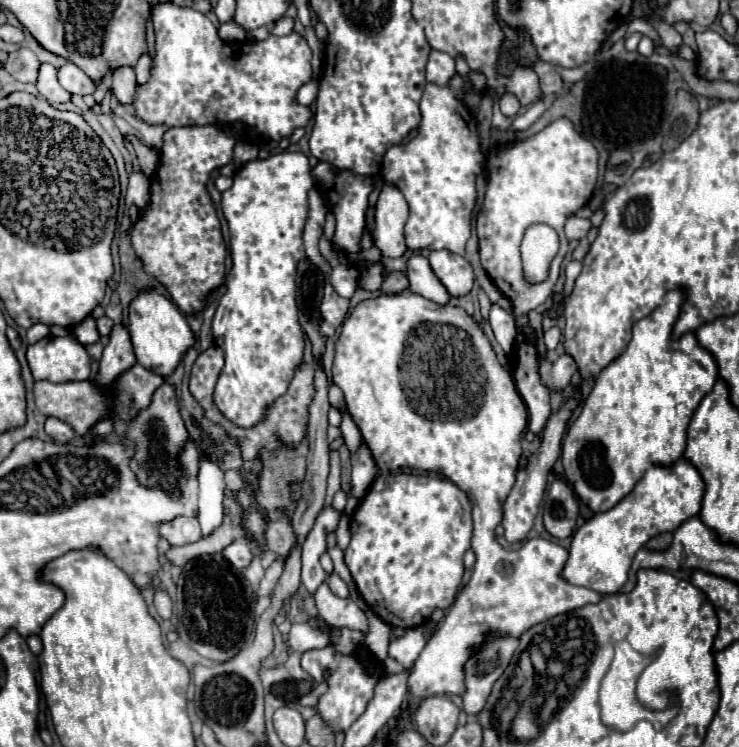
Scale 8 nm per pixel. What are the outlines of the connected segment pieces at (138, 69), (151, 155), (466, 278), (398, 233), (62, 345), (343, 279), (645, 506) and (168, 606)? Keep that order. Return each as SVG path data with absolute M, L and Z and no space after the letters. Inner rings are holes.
M149 54L142 55L140 60L138 60L135 66L136 82L138 82L138 84L148 82L148 78L150 78L150 65L151 58Z
M126 136L126 140L134 146L136 156L138 156L138 164L140 164L142 172L150 178L156 172L156 166L158 166L158 154L156 154L156 150L142 146L136 136Z
M434 250L428 256L434 274L448 288L454 298L460 298L472 290L474 272L472 266L462 258L448 250Z
M384 184L374 210L374 222L370 228L374 246L382 252L384 258L400 258L408 252L404 240L404 226L408 214L410 208L402 192L398 188Z
M46 336L30 344L26 360L34 380L72 382L90 378L90 356L86 348L70 336Z
M338 264L330 272L330 282L342 298L352 298L354 290L358 288L358 278L360 278L360 272L354 266Z
M680 458L672 466L652 466L636 482L634 490L604 514L592 516L574 534L562 578L574 586L590 588L598 594L616 594L628 580L634 554L654 536L674 532L700 512L704 482L696 468Z
M154 588L154 606L164 620L172 616L172 600L164 588Z

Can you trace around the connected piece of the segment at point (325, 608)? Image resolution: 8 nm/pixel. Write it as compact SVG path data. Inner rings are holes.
M322 584L316 590L314 598L316 598L318 616L324 618L330 626L360 630L360 632L368 634L368 618L366 618L366 614L350 598L338 598L338 596L334 596L330 592L328 584Z

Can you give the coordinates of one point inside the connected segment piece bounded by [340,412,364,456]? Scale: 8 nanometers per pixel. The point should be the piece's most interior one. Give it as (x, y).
(351, 434)

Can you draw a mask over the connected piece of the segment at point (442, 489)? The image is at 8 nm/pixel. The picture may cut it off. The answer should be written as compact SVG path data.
M390 474L376 476L350 518L352 540L346 548L346 566L370 610L392 628L416 628L430 620L436 608L446 610L462 584L464 552L472 538L472 508L468 496L450 480L438 476Z

